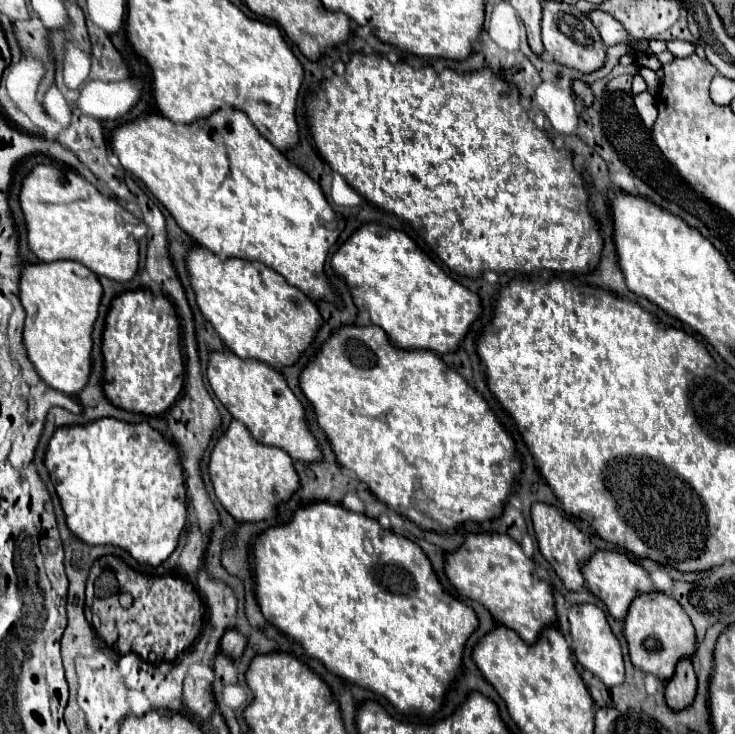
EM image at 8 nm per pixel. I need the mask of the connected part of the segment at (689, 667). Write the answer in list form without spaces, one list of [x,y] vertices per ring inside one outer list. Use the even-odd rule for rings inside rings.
[[[680,659],[674,677],[666,683],[666,701],[672,709],[684,709],[692,703],[696,691],[696,671],[694,659]]]

